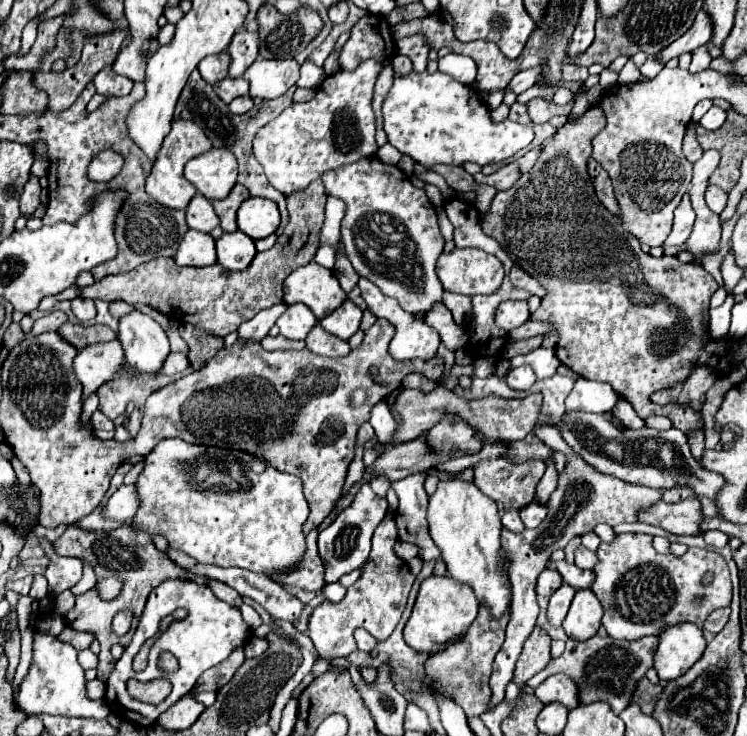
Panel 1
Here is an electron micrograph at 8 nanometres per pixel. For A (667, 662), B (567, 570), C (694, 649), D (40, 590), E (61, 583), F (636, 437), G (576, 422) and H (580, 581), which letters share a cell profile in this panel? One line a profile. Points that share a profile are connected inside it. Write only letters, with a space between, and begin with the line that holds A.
A C
B H
D
E
F G

